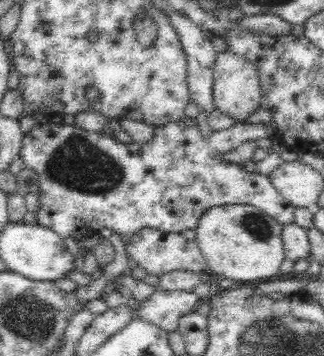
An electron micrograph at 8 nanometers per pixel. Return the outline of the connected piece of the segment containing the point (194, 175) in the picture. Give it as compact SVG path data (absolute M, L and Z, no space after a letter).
M184 117L178 122L156 126L149 141L122 143L105 132L87 131L76 125L56 124L48 120L47 123L38 123L30 132L24 133L19 156L26 168L32 168L38 174L38 209L33 213L36 223L53 230L63 239L74 238L78 242L74 230L84 228L84 224L88 222L96 224L98 228L112 229L125 241L142 228L154 228L165 233L181 233L188 229L195 230L203 212L211 206L231 204L255 206L284 226L294 223L296 206L276 190L270 177L248 172L242 165L218 158L218 154L230 152L246 140L270 138L276 129L273 122L268 126L259 122L238 122L227 129L213 131L208 137L202 137L195 119Z

